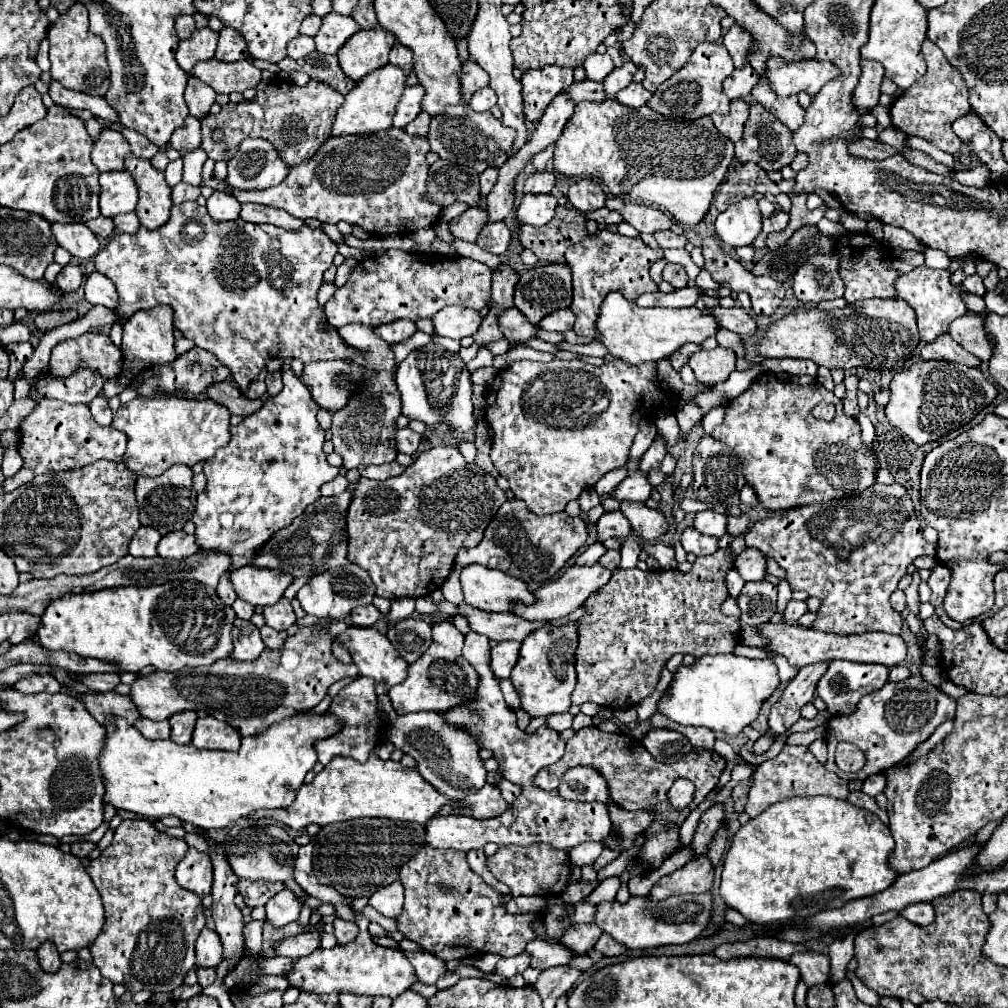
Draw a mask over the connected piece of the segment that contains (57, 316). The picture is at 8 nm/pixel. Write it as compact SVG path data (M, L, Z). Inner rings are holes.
M64 309L64 311L44 311L44 313L38 313L36 319L34 319L34 327L38 331L50 331L54 327L60 327L64 323L72 323L78 319L78 313L76 309Z

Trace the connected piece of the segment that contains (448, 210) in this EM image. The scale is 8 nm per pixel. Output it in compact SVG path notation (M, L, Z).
M456 201L452 205L442 208L441 219L444 219L446 222L450 222L455 217L461 215L466 211L470 206L465 203Z

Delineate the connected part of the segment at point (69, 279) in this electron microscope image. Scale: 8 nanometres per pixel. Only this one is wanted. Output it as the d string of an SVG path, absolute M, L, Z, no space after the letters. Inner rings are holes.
M68 263L56 277L56 285L62 289L62 291L76 291L80 285L82 285L82 279L84 279L84 273L82 269L76 265L76 263Z

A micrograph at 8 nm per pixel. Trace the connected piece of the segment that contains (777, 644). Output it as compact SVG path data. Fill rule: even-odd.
M764 623L760 625L762 635L770 639L768 649L778 651L788 659L794 667L804 667L818 661L834 661L834 659L846 659L846 661L858 661L858 663L880 663L886 667L894 667L900 661L906 659L906 643L900 635L890 633L862 633L862 635L834 635L834 633L822 633L814 631L812 627L792 627L786 623Z

